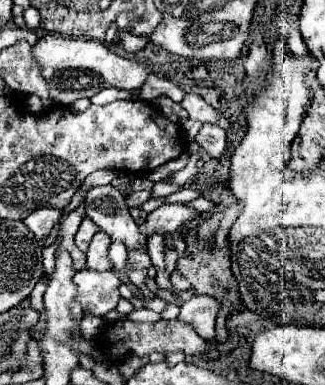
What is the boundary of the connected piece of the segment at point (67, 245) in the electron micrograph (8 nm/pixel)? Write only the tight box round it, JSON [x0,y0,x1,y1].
[56,205,86,271]

